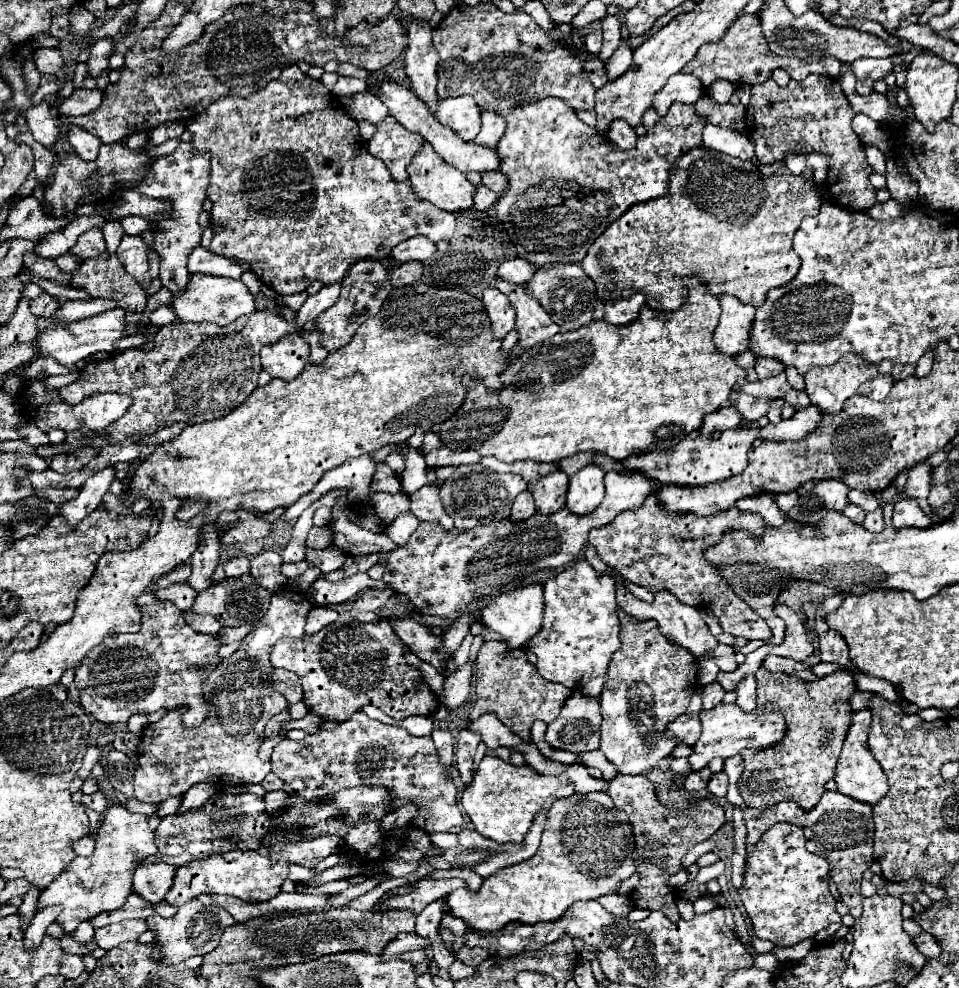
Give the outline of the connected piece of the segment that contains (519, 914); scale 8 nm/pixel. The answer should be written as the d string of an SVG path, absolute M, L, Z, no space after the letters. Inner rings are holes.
M604 792L572 794L568 798L558 798L548 810L548 822L542 832L542 842L532 858L488 876L476 892L468 888L458 888L456 892L450 892L448 906L452 910L452 916L462 918L470 928L488 934L494 934L508 922L536 924L542 920L558 920L576 900L594 900L598 896L610 894L620 880L630 878L636 872L632 862L632 850L634 834L630 822L624 812L614 808L612 798L608 798Z

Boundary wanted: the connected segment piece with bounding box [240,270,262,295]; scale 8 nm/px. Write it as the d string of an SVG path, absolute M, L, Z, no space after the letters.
M247 270L242 275L242 282L248 287L251 294L256 294L260 291L260 287L262 286L262 282L257 279L257 276L251 271Z

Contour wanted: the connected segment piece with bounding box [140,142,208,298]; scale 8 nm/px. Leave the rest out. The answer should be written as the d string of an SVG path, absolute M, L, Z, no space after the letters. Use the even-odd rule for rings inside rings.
M180 144L176 152L168 156L158 156L152 162L148 176L140 184L140 192L150 198L164 198L170 200L174 206L174 216L156 220L158 230L152 248L160 254L160 282L170 294L176 298L184 288L190 284L192 274L186 268L188 254L200 244L202 228L198 224L198 214L202 210L202 202L206 200L208 190L208 152L192 152L192 144Z

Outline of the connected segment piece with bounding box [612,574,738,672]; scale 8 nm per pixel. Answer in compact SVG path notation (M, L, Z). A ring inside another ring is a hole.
M618 574L612 576L616 580L616 600L618 600L618 606L620 610L628 612L628 616L636 618L636 620L656 620L660 630L672 640L676 642L678 646L690 650L696 658L704 652L712 652L714 658L718 658L718 668L722 672L732 672L738 668L738 662L734 658L734 648L732 646L726 646L726 644L718 644L716 638L710 634L706 622L702 620L698 608L692 608L680 600L676 600L676 596L672 596L672 592L664 592L664 590L652 590L652 594L656 596L654 602L642 602L642 600L636 600L636 596L632 596L632 592L628 592L626 584L622 582L622 578Z

